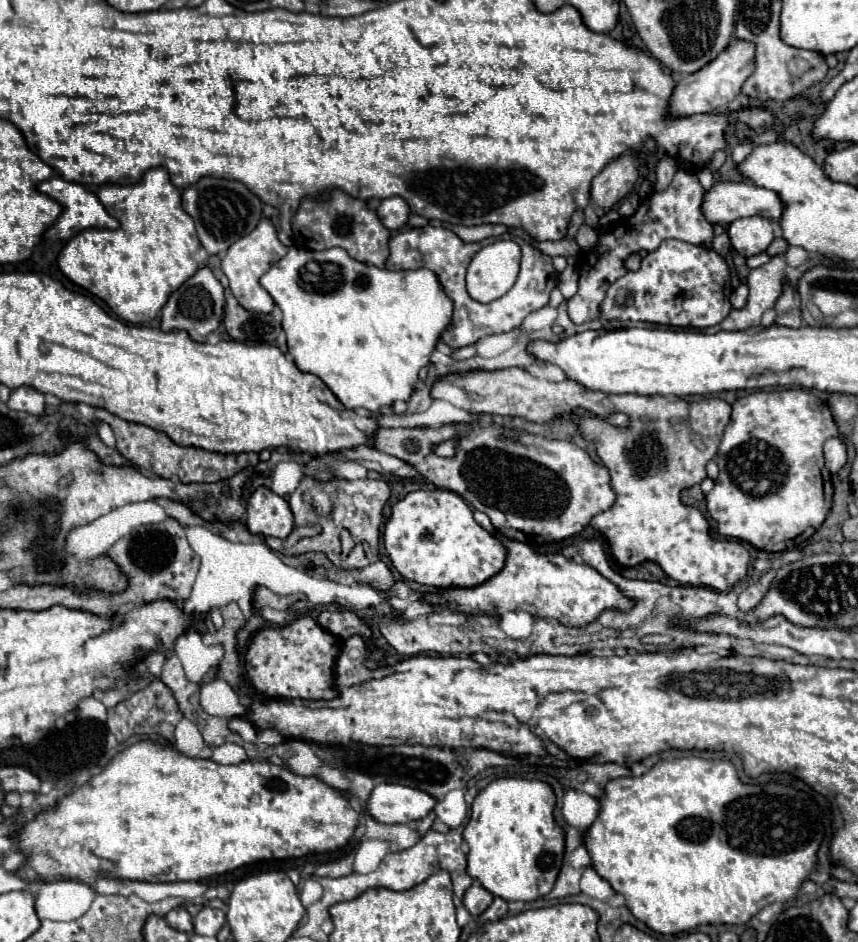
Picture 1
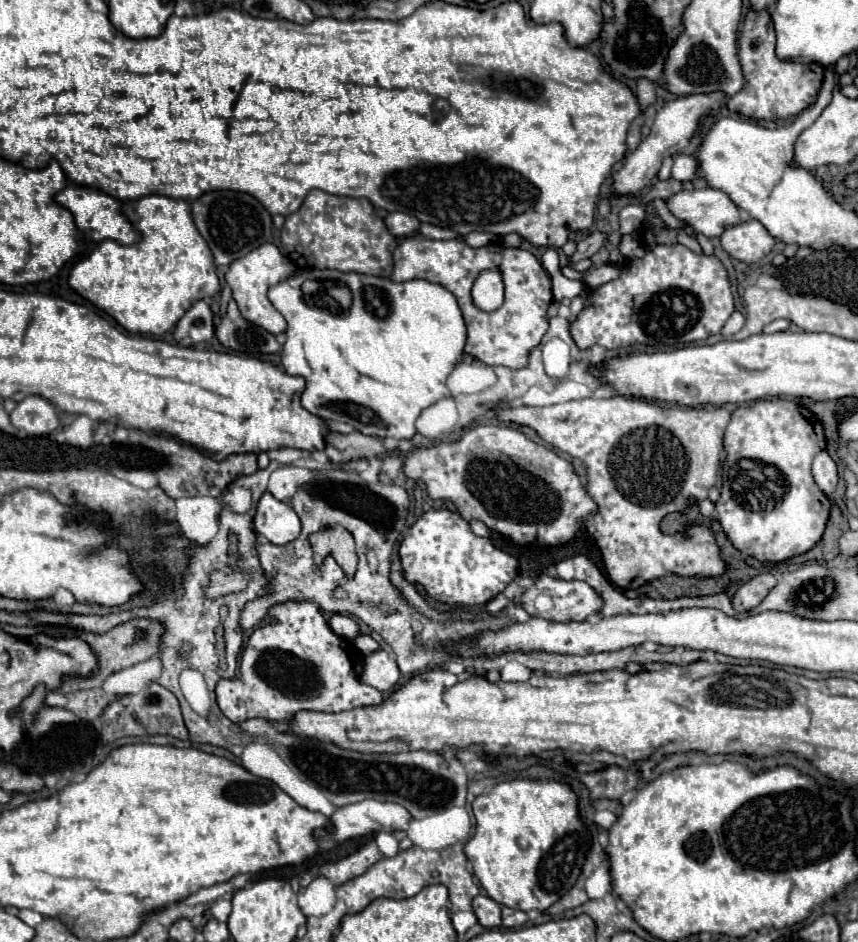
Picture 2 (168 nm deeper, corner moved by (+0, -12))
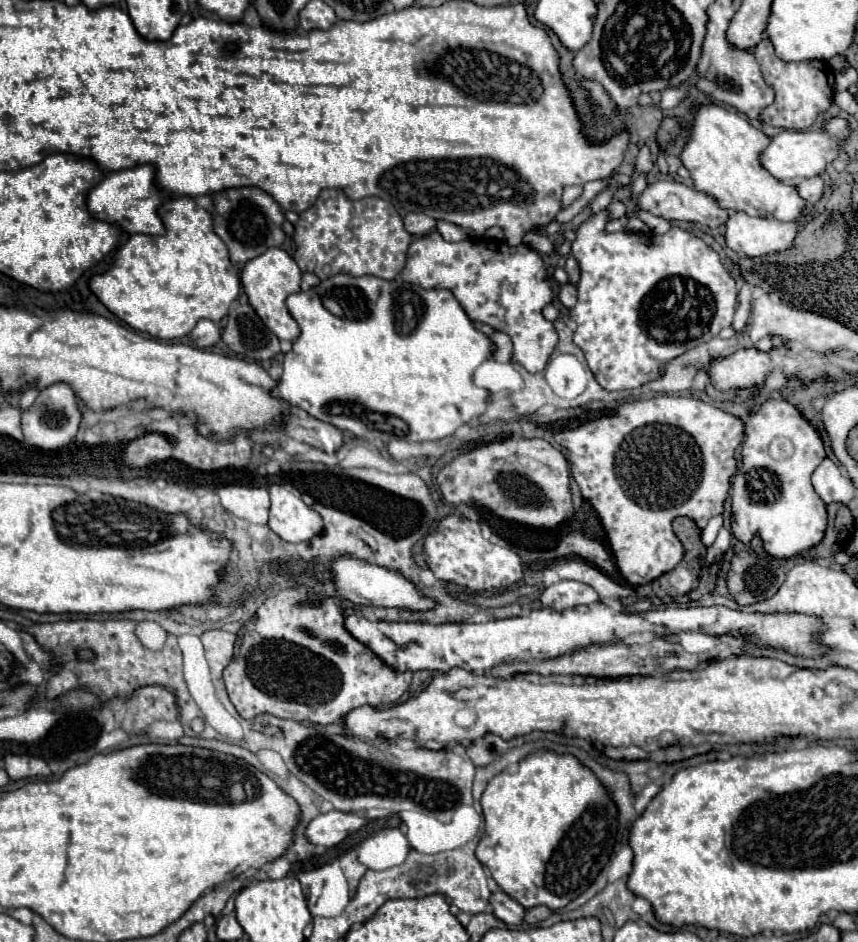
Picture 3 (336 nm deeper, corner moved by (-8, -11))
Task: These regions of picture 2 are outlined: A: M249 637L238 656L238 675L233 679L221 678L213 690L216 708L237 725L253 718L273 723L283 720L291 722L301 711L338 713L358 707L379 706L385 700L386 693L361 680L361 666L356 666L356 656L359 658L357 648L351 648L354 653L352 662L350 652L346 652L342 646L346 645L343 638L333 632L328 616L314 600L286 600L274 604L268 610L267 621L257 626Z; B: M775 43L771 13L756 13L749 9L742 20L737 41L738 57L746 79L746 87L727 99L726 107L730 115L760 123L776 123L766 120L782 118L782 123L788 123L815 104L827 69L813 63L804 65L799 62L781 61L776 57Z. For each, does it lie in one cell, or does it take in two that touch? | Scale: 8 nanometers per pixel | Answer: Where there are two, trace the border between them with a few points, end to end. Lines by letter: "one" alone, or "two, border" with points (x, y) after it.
A: one
B: one

